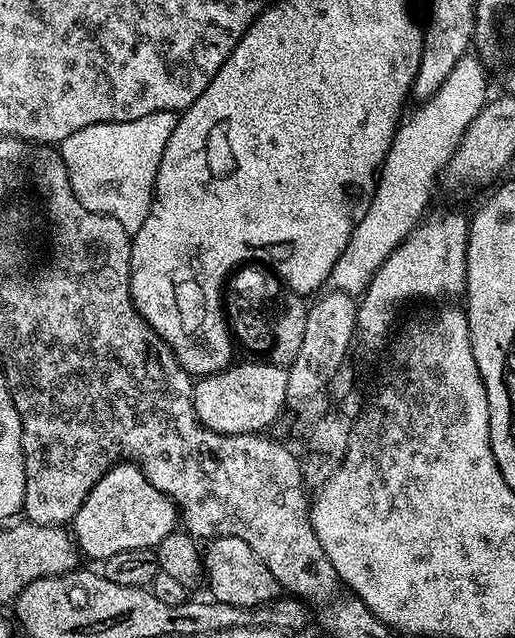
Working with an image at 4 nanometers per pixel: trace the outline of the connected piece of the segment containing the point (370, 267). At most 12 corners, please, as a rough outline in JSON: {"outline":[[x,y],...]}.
{"outline":[[462,56],[396,128],[331,290],[363,295],[490,98]]}

